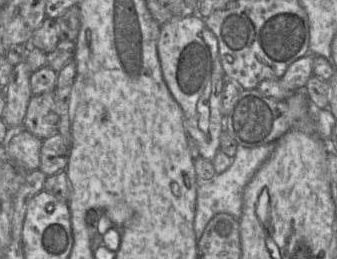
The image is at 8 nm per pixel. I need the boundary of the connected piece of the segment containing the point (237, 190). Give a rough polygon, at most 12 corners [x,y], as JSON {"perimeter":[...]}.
{"perimeter":[[276,142],[237,146],[231,166],[198,180],[194,233],[219,213],[239,219],[243,193]]}

